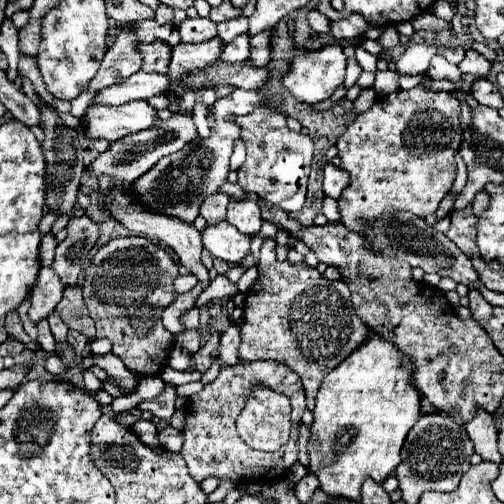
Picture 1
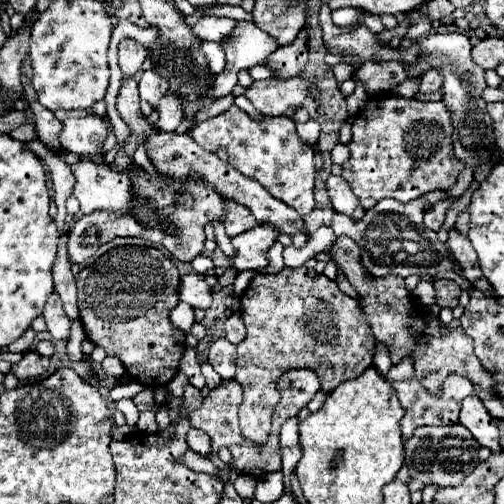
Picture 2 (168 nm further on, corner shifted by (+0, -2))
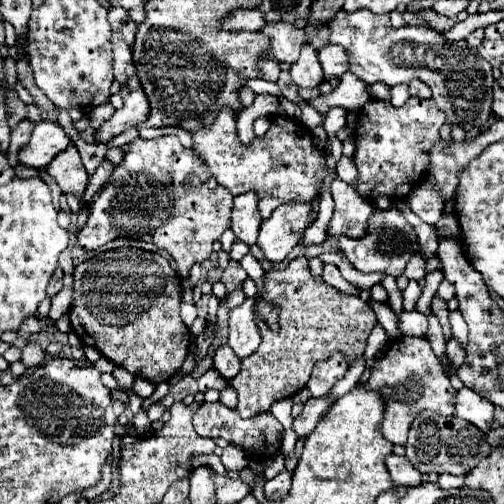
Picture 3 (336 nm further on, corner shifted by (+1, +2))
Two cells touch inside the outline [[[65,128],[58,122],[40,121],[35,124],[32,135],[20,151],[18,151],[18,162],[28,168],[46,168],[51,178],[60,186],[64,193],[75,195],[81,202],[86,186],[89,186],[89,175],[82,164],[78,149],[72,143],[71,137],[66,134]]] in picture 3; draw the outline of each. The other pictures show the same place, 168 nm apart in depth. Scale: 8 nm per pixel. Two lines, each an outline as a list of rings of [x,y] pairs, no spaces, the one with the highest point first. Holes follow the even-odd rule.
[[[38,122],[28,142],[18,151],[19,164],[35,170],[45,168],[58,153],[71,145],[72,139],[66,133],[58,122]]]
[[[71,143],[45,168],[64,193],[71,193],[82,202],[85,188],[89,186],[89,175],[80,157],[78,149]]]

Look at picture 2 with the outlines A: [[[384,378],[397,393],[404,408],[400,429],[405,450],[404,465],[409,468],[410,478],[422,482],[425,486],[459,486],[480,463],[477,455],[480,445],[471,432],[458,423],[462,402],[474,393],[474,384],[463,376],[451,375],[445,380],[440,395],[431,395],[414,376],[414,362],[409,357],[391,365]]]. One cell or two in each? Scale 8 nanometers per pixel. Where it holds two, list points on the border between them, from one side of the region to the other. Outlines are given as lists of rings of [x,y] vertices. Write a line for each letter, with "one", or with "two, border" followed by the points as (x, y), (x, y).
A: two, border (457, 423), (419, 425), (405, 443)

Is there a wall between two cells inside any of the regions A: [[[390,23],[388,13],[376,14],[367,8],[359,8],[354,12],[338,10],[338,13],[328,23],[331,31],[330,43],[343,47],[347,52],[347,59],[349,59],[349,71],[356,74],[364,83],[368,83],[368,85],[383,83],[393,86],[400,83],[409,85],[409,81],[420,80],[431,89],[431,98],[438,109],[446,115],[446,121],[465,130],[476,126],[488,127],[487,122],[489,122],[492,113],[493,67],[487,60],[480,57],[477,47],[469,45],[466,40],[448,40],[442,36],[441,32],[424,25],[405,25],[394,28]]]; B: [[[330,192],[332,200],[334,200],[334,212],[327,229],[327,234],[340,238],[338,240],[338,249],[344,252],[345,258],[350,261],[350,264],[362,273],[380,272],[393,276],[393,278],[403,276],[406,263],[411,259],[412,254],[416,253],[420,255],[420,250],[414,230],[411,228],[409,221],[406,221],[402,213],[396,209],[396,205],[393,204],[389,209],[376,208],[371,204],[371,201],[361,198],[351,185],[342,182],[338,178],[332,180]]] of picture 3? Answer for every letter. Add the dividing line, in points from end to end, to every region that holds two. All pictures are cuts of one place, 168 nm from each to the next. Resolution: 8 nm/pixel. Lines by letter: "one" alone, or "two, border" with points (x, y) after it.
A: one
B: two, border (374, 206), (365, 233), (361, 237), (338, 236)

